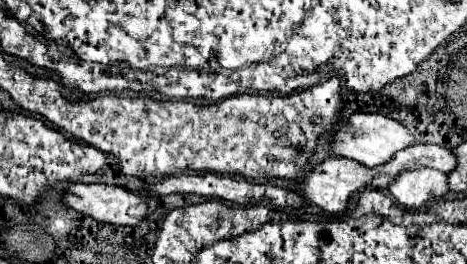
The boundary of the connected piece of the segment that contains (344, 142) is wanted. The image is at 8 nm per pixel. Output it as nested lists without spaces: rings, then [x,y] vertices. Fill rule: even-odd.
[[[357,113],[357,115],[351,117],[349,125],[343,127],[335,135],[335,139],[331,143],[331,151],[335,155],[355,159],[355,161],[359,161],[367,167],[377,167],[377,165],[391,161],[391,157],[397,151],[401,151],[401,149],[405,149],[407,145],[413,145],[413,143],[415,143],[415,135],[405,125],[401,125],[399,121],[383,117],[379,113]]]

